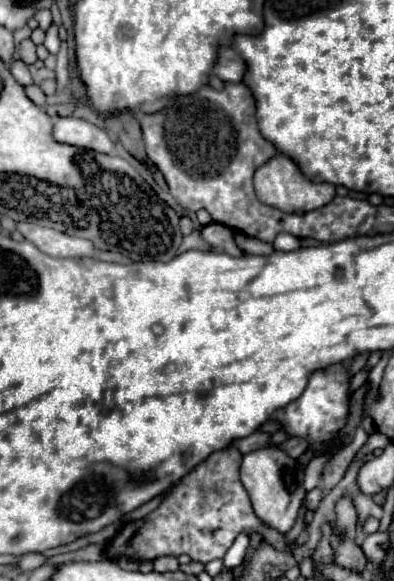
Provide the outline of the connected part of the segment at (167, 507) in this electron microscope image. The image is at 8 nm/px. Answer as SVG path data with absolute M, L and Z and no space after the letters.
M228 447L212 453L202 465L180 479L180 483L174 485L158 509L134 523L136 535L132 533L132 537L128 537L128 555L138 557L140 561L154 561L162 555L178 557L186 553L194 561L208 563L212 559L224 557L236 535L242 531L248 535L258 531L276 549L288 551L290 545L284 543L284 537L256 517L250 497L240 483L240 461L242 453L234 447Z

